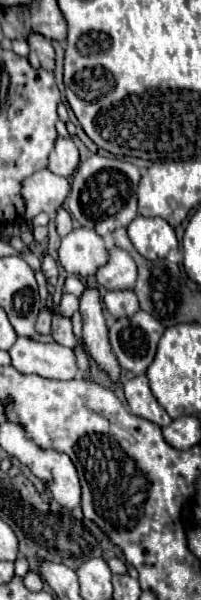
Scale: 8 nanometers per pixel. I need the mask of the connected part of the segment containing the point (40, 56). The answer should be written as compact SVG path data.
M31 35L29 45L31 45L29 63L33 67L45 67L45 69L53 71L53 67L55 67L55 51L51 47L51 41L41 37L41 35Z

